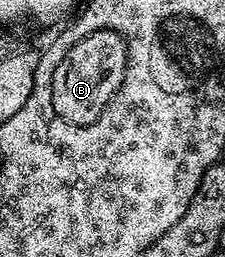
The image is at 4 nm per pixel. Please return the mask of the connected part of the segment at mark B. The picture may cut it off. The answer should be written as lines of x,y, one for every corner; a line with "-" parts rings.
97,30
82,38
65,54
52,77
52,98
56,115
69,124
83,127
99,119
127,67
127,45
114,30

